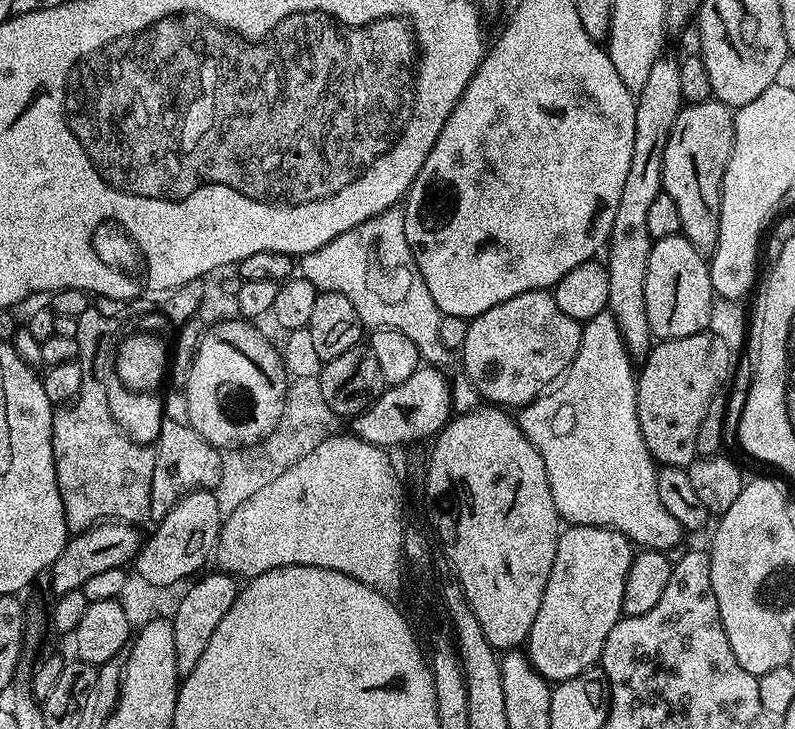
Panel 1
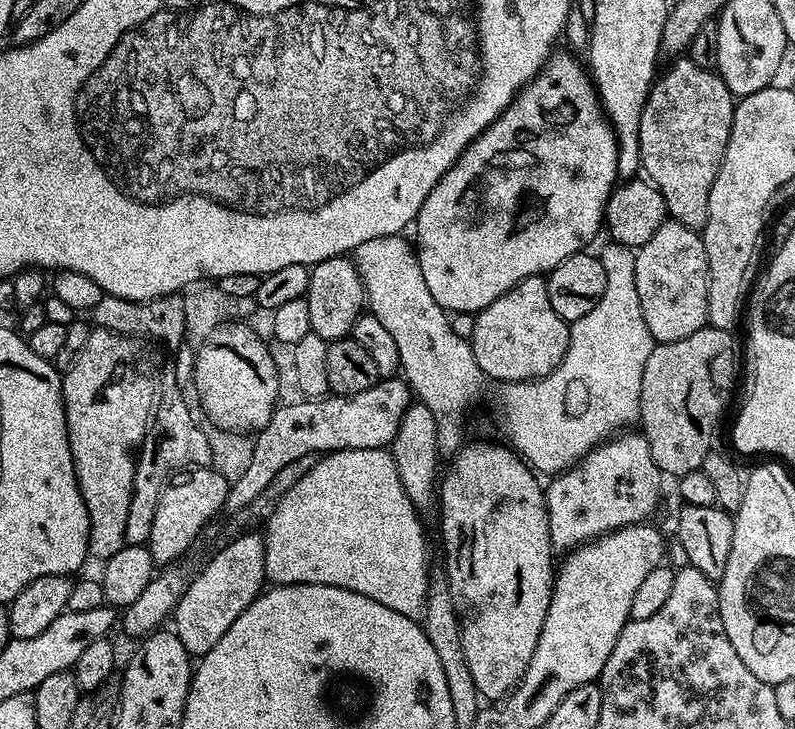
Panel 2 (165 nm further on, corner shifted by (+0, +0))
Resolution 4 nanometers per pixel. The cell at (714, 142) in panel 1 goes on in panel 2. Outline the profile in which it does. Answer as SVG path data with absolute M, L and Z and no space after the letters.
M676 58L668 69L659 73L658 79L648 91L646 106L640 119L640 149L643 175L659 190L668 207L668 216L682 226L703 230L710 214L710 186L718 178L722 158L732 129L736 104L732 91L722 82L720 73L698 66L687 58Z

